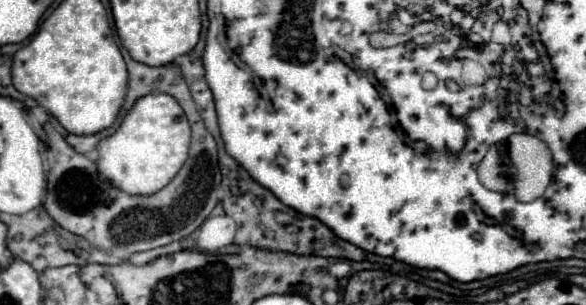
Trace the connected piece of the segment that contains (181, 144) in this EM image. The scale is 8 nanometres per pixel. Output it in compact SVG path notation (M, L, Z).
M149 93L135 101L119 129L97 145L97 175L127 195L149 197L179 173L188 158L191 127L181 105L165 93Z

